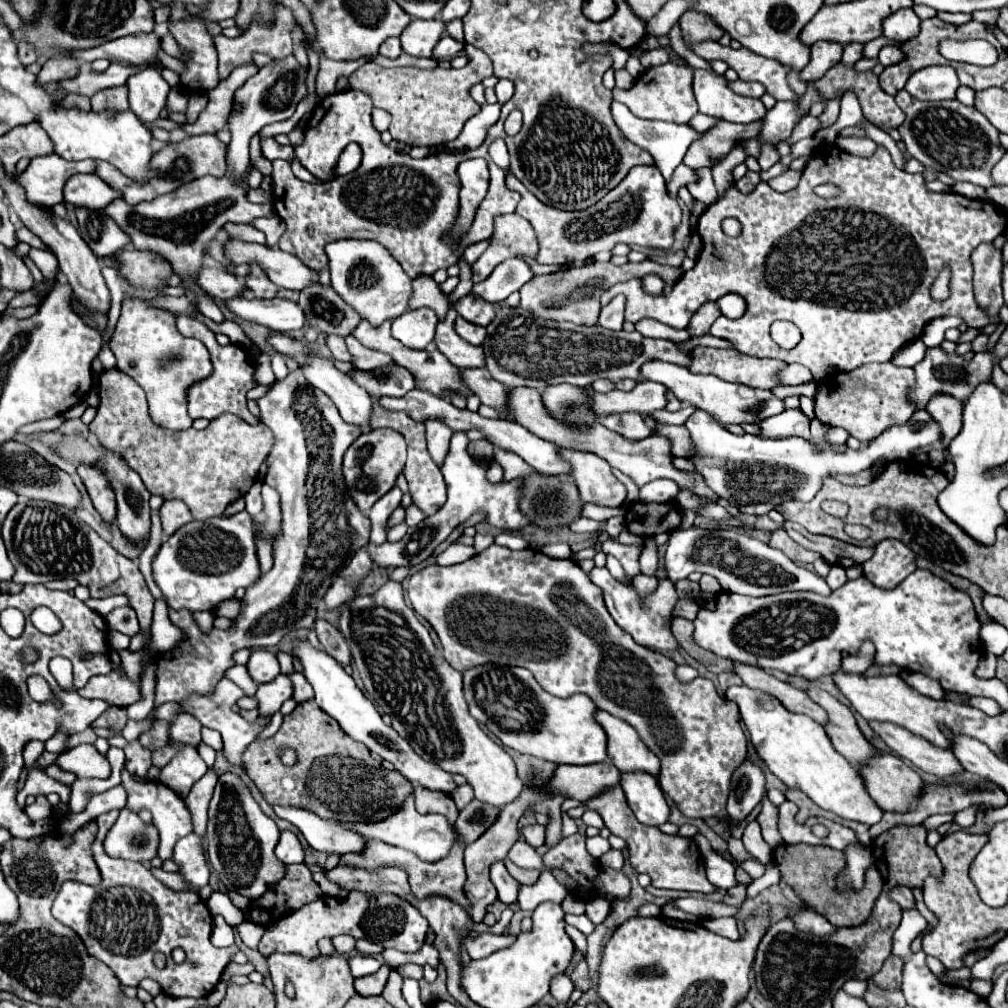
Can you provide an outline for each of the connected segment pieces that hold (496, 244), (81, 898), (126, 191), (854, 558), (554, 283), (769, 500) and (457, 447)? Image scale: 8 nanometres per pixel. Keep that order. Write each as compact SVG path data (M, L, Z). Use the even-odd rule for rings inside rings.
M518 213L500 215L494 219L494 233L488 249L472 265L472 283L480 283L494 271L496 265L510 257L530 257L538 253L538 239L532 225Z
M111 810L95 819L98 832L92 845L92 855L100 869L102 881L94 887L78 881L62 883L52 905L52 915L66 927L74 929L84 941L88 953L106 963L122 985L138 987L144 977L150 977L170 997L206 997L220 981L222 971L238 947L232 945L232 949L216 949L210 943L212 915L197 892L208 884L210 877L210 867L200 837L190 833L174 847L172 859L178 863L180 873L185 874L191 886L184 893L176 893L164 887L142 863L112 859L104 853L102 841L118 816L119 810ZM176 947L182 947L186 953L184 963L178 965L170 957L172 949ZM156 951L162 951L168 957L164 969L158 969L152 963Z
M204 133L204 135L184 139L180 143L170 143L164 149L160 149L158 153L154 153L154 169L158 169L158 177L154 177L154 181L146 181L146 185L138 185L138 181L130 181L130 177L122 177L122 173L118 173L118 169L114 169L114 165L110 165L106 161L98 161L96 175L102 177L110 187L118 189L130 205L138 205L142 201L152 201L158 195L166 195L170 191L178 189L180 185L190 183L204 175L224 177L226 169L228 169L224 157L226 157L226 145L216 135Z
M784 521L784 529L796 543L820 553L820 557L828 565L840 565L840 567L848 569L848 567L866 563L874 555L872 547L856 547L856 545L850 545L850 543L844 543L844 541L838 541L834 537L812 535L798 523Z
M646 259L642 263L626 263L622 267L616 267L614 263L594 261L594 263L586 263L584 267L568 267L568 269L560 269L556 273L540 275L540 277L534 277L532 281L528 281L520 289L522 309L526 309L528 313L542 317L542 319L570 321L576 325L596 325L598 313L600 313L600 295L620 281L628 281L632 277L640 279L648 273L658 273L666 281L666 285L674 284L682 276L680 267L658 265L650 259Z
M700 409L688 417L684 427L690 431L690 437L696 443L696 451L700 457L696 457L694 463L706 483L716 495L728 499L730 505L748 515L764 515L788 499L810 501L818 493L822 477L826 475L860 473L872 467L872 463L880 457L884 457L886 461L908 459L914 449L940 441L940 429L926 411L916 411L906 425L890 427L888 431L872 439L866 449L846 449L846 453L834 453L832 449L816 453L814 445L800 437L760 439L756 435L732 435L706 411Z
M456 431L452 435L452 441L450 441L450 453L440 467L444 481L448 485L446 505L438 513L434 513L432 517L426 517L420 525L408 527L408 533L404 535L404 539L400 539L396 543L388 543L388 541L382 545L368 543L366 549L370 553L372 563L376 563L378 567L414 567L414 565L420 565L422 561L426 561L436 551L436 547L440 543L444 543L450 537L450 533L458 525L462 525L478 509L486 511L488 513L486 521L494 527L500 527L500 529L522 529L522 527L530 525L530 521L520 513L520 507L518 507L518 501L522 495L520 479L510 481L510 483L496 483L496 485L488 483L486 481L486 469L478 467L474 463L474 459L470 457L466 447L468 447L466 431Z

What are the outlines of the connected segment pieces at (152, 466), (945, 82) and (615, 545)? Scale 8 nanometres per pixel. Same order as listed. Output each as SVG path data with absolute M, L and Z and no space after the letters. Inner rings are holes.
M118 369L104 371L100 377L100 405L98 405L96 419L90 423L90 433L94 433L104 447L120 453L124 461L134 471L140 473L150 493L160 495L164 499L182 499L190 507L194 519L210 519L214 515L222 515L224 509L236 499L244 497L246 491L256 481L258 467L268 457L274 445L274 437L270 429L266 429L266 425L262 423L248 425L246 421L230 413L212 419L204 431L198 431L194 427L186 431L162 429L150 419L148 409L144 407L144 397L146 397L144 391L134 383L134 379L126 377L126 373L120 373Z
M948 65L924 67L924 69L916 71L906 83L906 91L912 97L922 99L922 101L954 99L958 87L960 87L958 75Z
M612 539L602 543L602 551L604 553L612 555L624 567L628 579L634 579L636 575L640 575L640 565L638 565L638 557L642 553L644 545L624 545L620 544Z

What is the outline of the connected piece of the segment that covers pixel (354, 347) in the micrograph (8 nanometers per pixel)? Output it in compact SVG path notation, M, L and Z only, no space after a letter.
M354 335L346 337L346 345L348 345L348 351L354 355L354 365L362 371L376 371L376 369L394 365L394 360L388 354L362 347Z

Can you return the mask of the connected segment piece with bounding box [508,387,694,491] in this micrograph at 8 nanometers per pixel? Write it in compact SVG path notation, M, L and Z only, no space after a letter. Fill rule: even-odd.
M518 387L510 393L508 399L508 409L510 409L510 417L524 425L528 431L532 431L534 435L538 435L540 439L546 439L550 443L556 443L558 447L564 449L578 449L578 451L588 451L594 453L602 459L606 459L612 467L620 469L622 473L626 473L628 477L632 477L636 481L638 487L658 479L658 477L666 477L672 479L680 489L694 489L694 477L686 471L678 471L672 465L674 453L672 453L672 445L668 441L668 437L664 435L652 435L646 441L626 441L624 437L620 437L618 433L606 429L600 423L592 423L592 425L568 425L568 423L560 423L556 419L550 417L550 413L546 411L546 407L542 405L542 397L538 391L532 391L528 387Z

